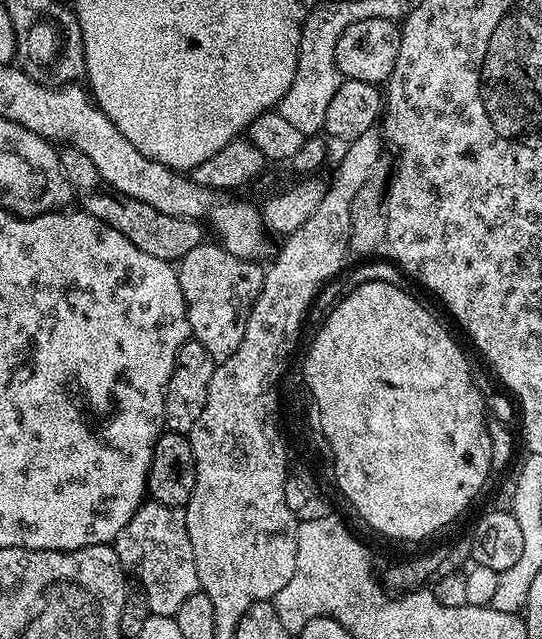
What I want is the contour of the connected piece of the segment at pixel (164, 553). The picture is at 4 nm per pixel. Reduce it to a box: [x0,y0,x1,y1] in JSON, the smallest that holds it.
[112,500,199,617]

